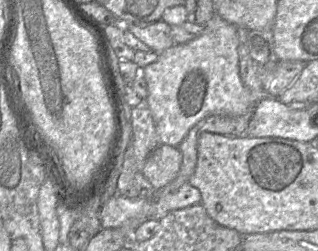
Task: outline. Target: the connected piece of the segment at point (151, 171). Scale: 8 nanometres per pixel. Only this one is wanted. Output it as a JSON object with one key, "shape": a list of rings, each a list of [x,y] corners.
{"shape":[[[159,144],[142,165],[141,174],[155,191],[171,183],[182,165],[182,154],[177,147]]]}

